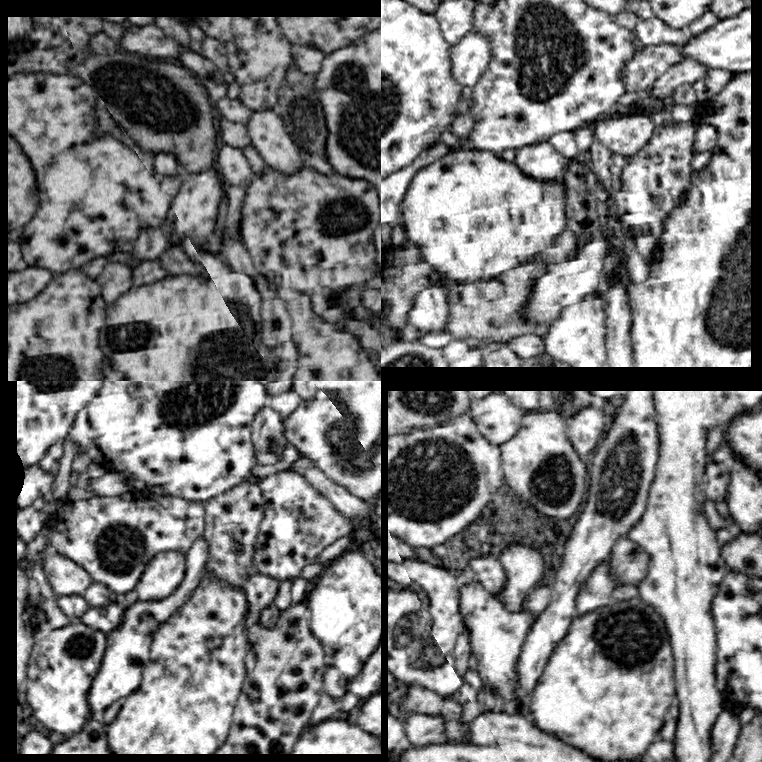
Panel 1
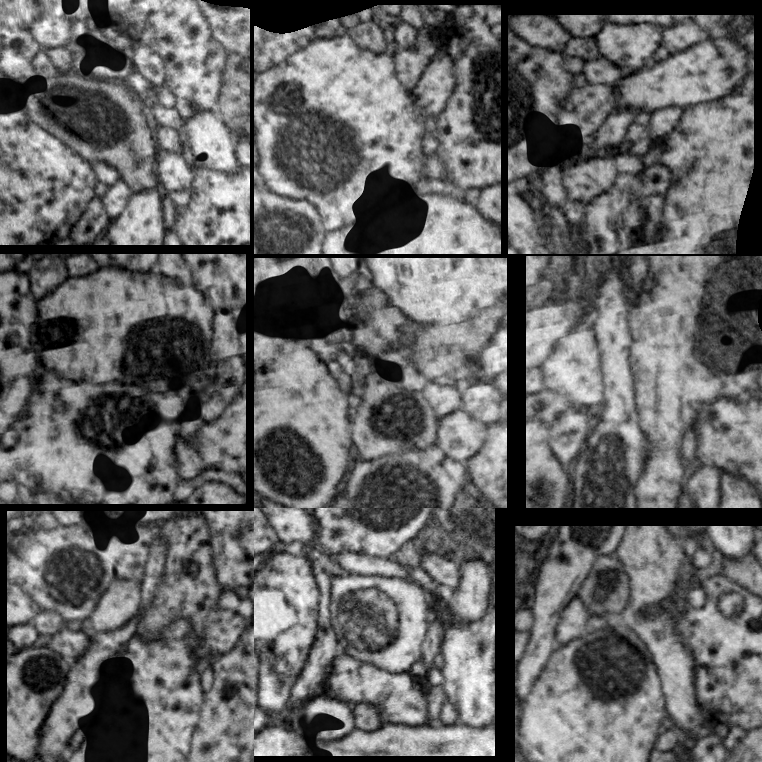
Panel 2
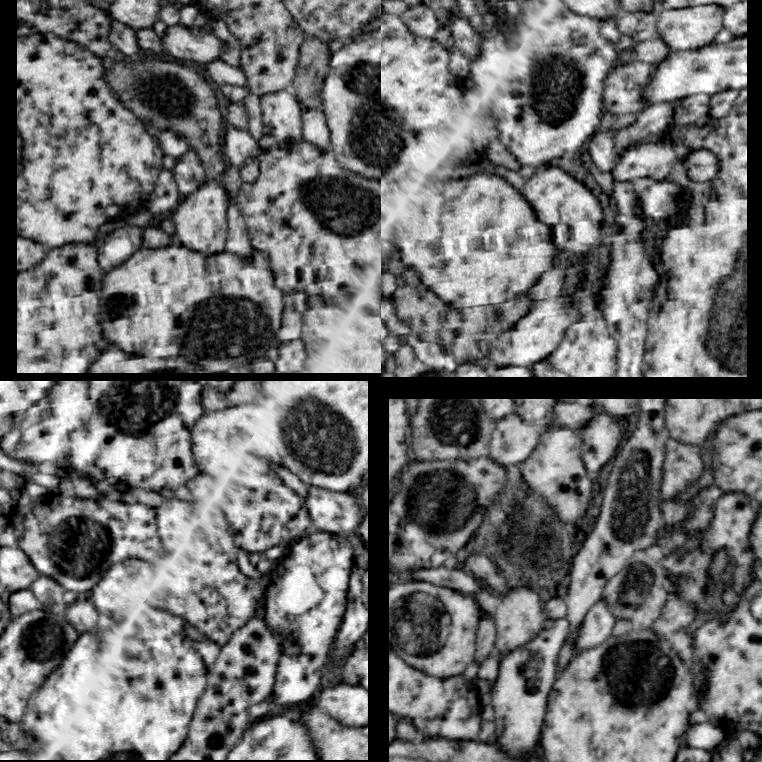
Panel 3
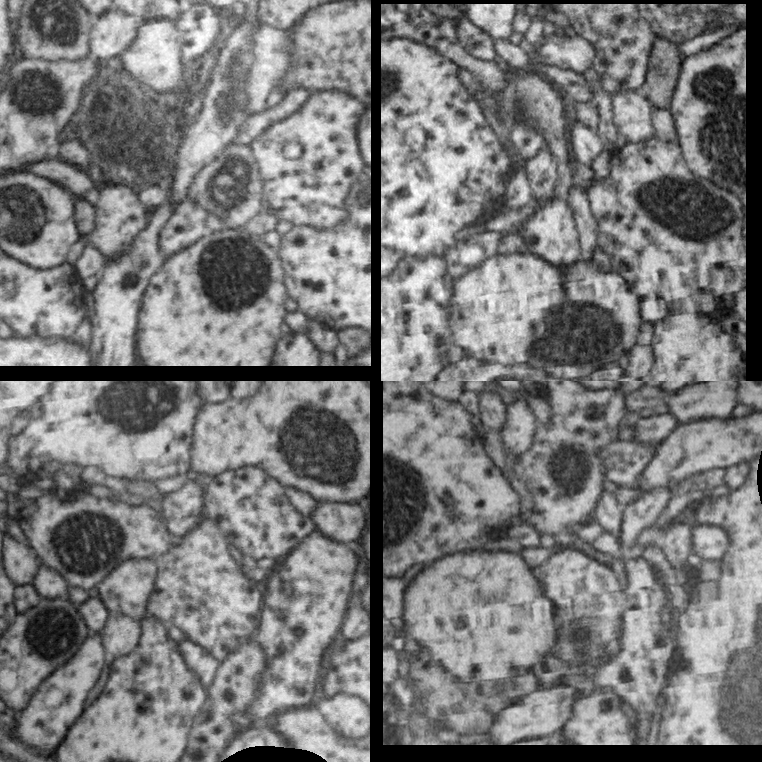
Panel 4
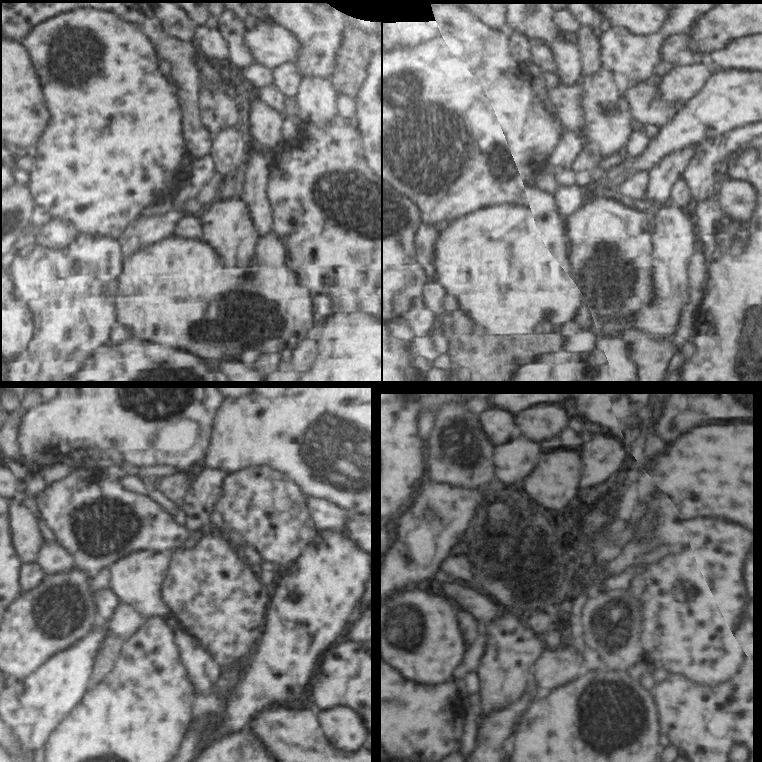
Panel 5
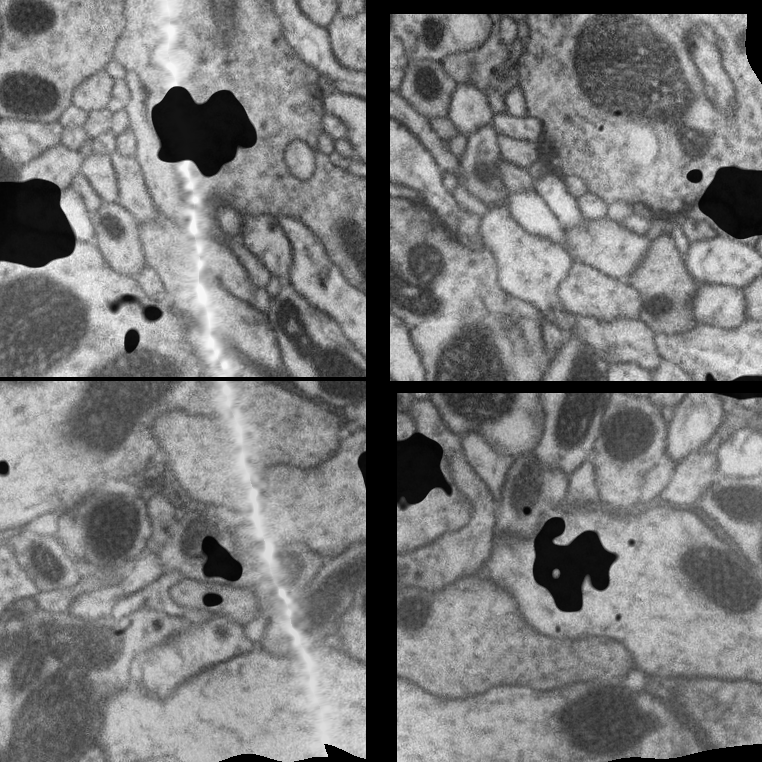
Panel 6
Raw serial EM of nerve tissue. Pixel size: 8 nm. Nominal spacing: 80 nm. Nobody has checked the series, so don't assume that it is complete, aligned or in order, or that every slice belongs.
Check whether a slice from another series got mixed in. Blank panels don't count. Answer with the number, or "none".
6

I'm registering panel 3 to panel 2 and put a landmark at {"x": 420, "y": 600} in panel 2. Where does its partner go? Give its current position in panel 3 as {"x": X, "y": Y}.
{"x": 471, "y": 610}

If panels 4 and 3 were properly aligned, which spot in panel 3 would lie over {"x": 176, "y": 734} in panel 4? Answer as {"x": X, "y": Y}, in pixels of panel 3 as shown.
{"x": 178, "y": 727}

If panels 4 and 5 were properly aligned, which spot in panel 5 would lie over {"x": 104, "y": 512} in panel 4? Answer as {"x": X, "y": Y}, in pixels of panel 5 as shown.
{"x": 120, "y": 498}

